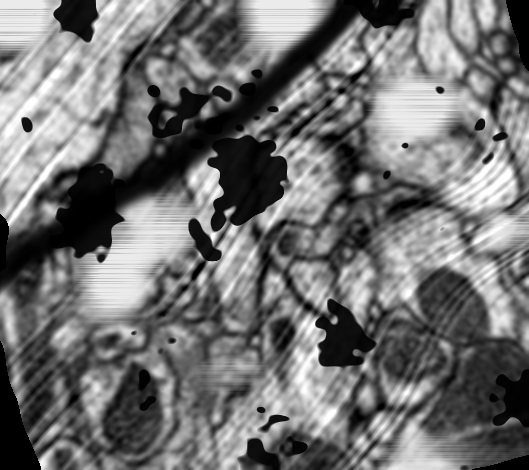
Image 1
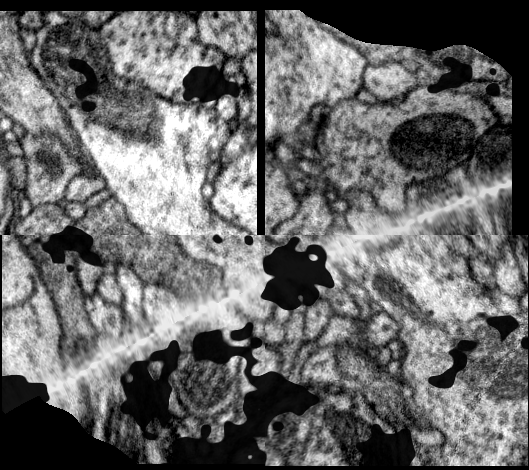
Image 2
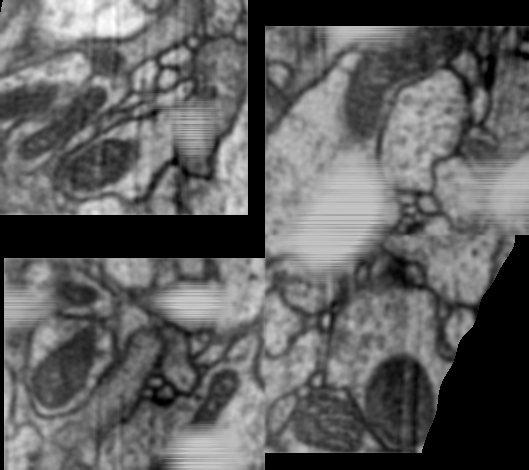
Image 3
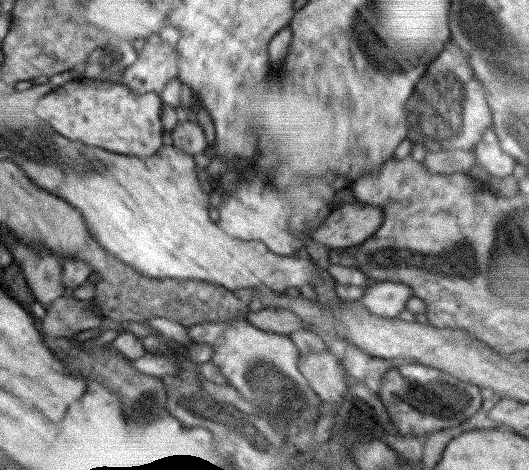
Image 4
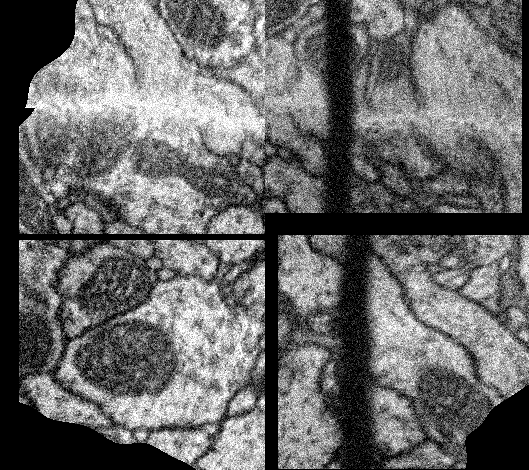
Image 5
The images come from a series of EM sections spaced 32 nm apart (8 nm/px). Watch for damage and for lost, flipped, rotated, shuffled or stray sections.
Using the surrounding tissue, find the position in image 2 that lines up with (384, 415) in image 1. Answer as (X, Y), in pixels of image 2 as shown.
(502, 272)

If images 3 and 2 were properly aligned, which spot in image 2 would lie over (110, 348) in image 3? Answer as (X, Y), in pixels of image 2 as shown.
(347, 398)

